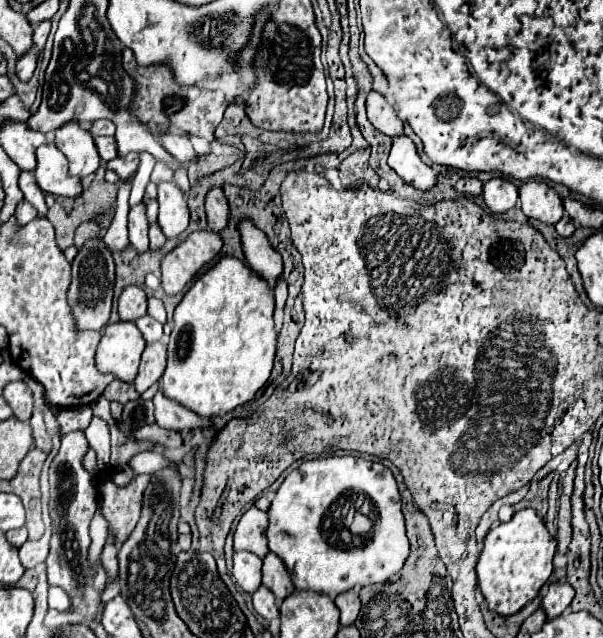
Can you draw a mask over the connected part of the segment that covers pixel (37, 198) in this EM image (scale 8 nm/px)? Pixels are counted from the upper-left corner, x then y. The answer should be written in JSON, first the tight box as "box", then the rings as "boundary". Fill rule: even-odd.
{"box":[18,171,48,217],"boundary":[[[21,171],[18,184],[24,195],[24,199],[26,199],[32,207],[38,209],[40,217],[44,217],[48,209],[46,209],[46,203],[44,203],[44,193],[38,189],[34,173],[32,171]]]}

